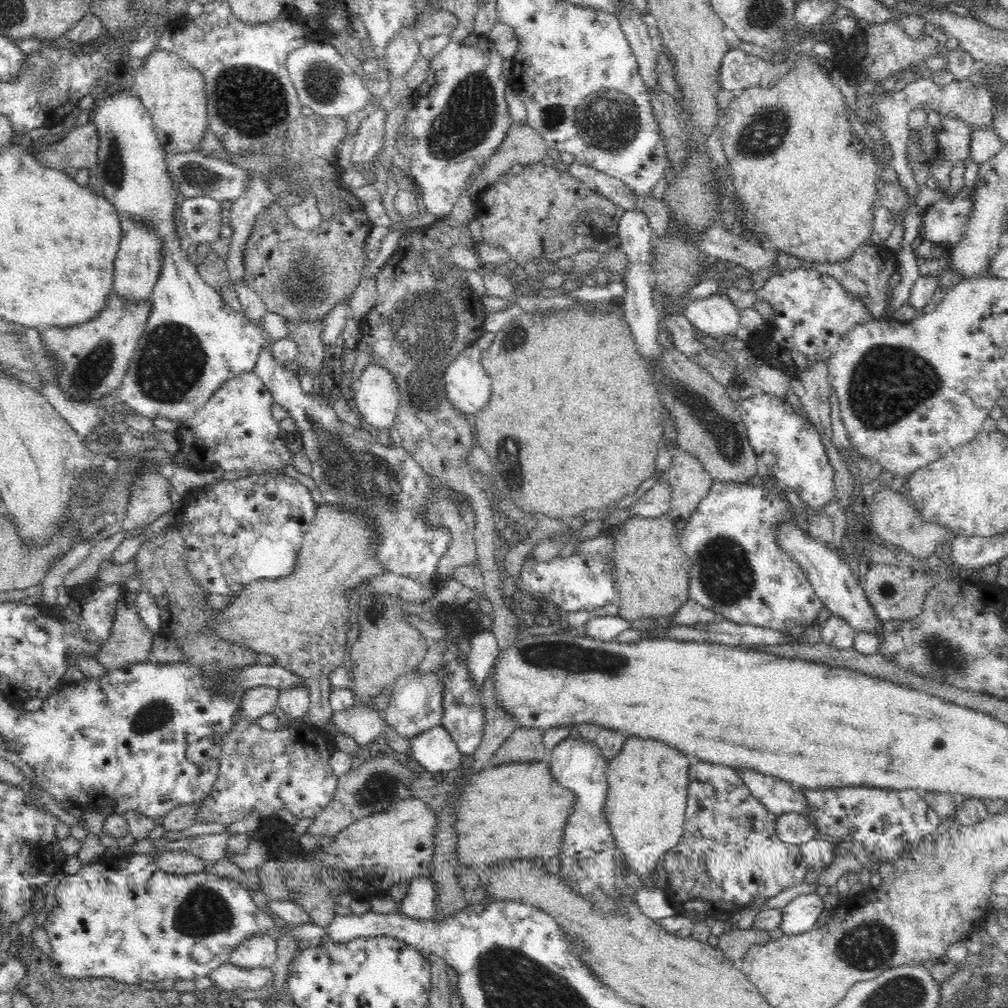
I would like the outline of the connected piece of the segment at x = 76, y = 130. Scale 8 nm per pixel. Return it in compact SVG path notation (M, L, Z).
M89 122L74 127L63 139L48 146L44 150L41 145L32 144L30 151L48 168L62 169L73 167L75 169L88 169L93 171L97 165L97 152L100 146L97 138L97 126Z

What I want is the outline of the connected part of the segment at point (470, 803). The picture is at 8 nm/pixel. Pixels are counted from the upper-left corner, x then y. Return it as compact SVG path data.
M547 759L496 765L464 778L459 772L457 779L461 779L462 788L455 804L456 822L453 827L457 834L455 855L462 864L496 864L512 858L540 858L552 863L560 852L564 825L576 804L576 795L556 783L551 776Z

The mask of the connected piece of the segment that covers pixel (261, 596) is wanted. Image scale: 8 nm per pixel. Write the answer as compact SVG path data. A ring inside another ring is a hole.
M323 503L317 508L312 526L304 535L293 571L279 579L248 583L231 600L228 607L207 620L207 628L213 630L223 640L234 644L237 642L240 646L252 649L258 654L269 654L276 659L276 665L304 679L310 700L307 722L321 727L324 731L326 726L330 726L330 718L334 714L329 700L331 694L329 674L337 667L347 664L346 636L347 632L350 632L348 619L352 610L349 603L350 593L372 577L387 572L383 564L377 561L371 548L376 537L375 528L369 524L365 516Z

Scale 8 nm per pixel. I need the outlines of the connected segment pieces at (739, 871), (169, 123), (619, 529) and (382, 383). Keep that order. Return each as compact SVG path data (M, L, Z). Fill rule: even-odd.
M700 760L697 764L690 765L690 768L688 768L688 775L690 775L690 785L688 786L684 832L680 842L661 856L662 868L664 868L664 872L666 872L670 890L674 892L676 904L680 904L680 906L686 910L694 910L702 913L706 912L706 910L730 912L730 910L734 910L736 906L746 906L748 902L752 902L754 899L774 898L774 896L779 892L782 892L782 890L786 890L786 888L790 888L791 886L796 886L796 884L800 884L804 881L804 876L806 876L806 872L809 868L800 852L799 845L782 842L782 839L779 838L777 830L775 829L775 820L777 816L773 812L770 812L764 804L752 795L752 792L744 785L744 782L742 782L742 779L734 768L723 764L709 763Z
M155 48L140 62L139 67L129 74L129 83L150 113L159 143L166 153L200 151L200 141L204 131L208 130L208 117L205 111L205 82L200 72L194 67L186 65L186 62L181 60L176 53Z
M669 513L658 518L630 516L609 532L613 535L613 558L619 585L620 616L626 620L652 618L668 621L689 599L692 563L680 546L676 524Z
M370 364L353 383L351 403L361 419L386 433L399 411L399 390L393 374L383 366Z

